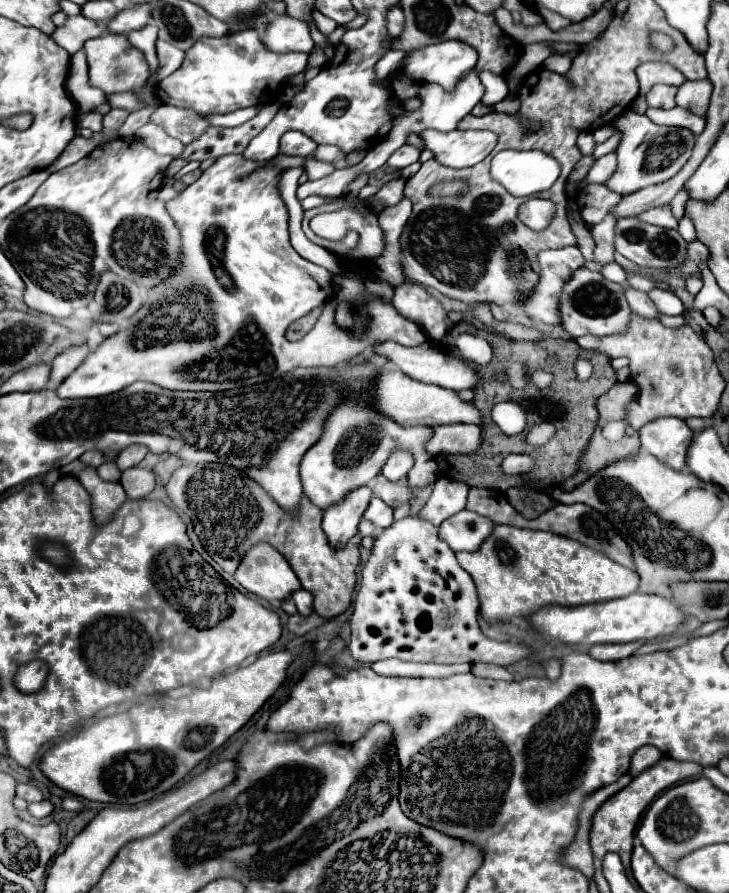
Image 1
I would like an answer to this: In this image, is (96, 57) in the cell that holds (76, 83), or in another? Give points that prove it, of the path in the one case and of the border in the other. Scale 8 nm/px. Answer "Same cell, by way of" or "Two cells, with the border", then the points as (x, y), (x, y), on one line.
Two cells, with the border (82, 49), (85, 51), (86, 61), (88, 64), (89, 84), (92, 87), (98, 88), (100, 91), (103, 91), (107, 95)

